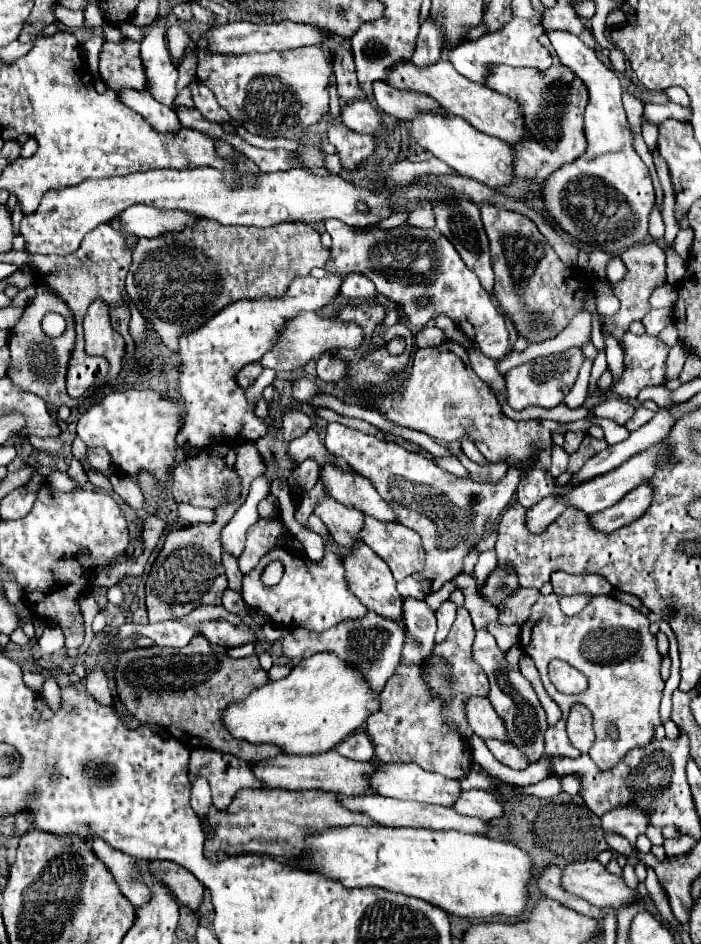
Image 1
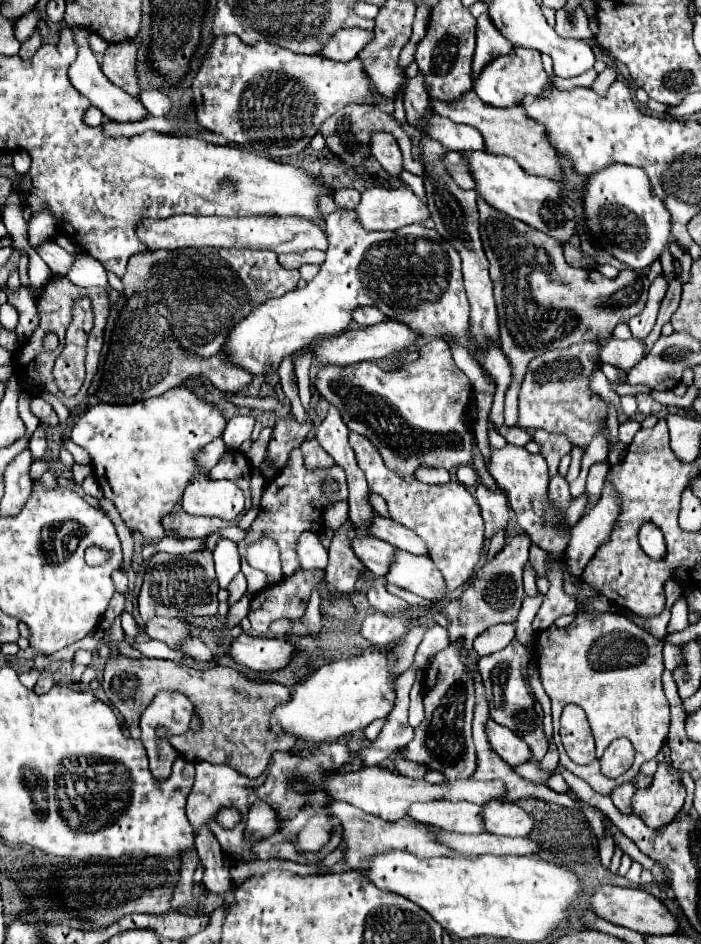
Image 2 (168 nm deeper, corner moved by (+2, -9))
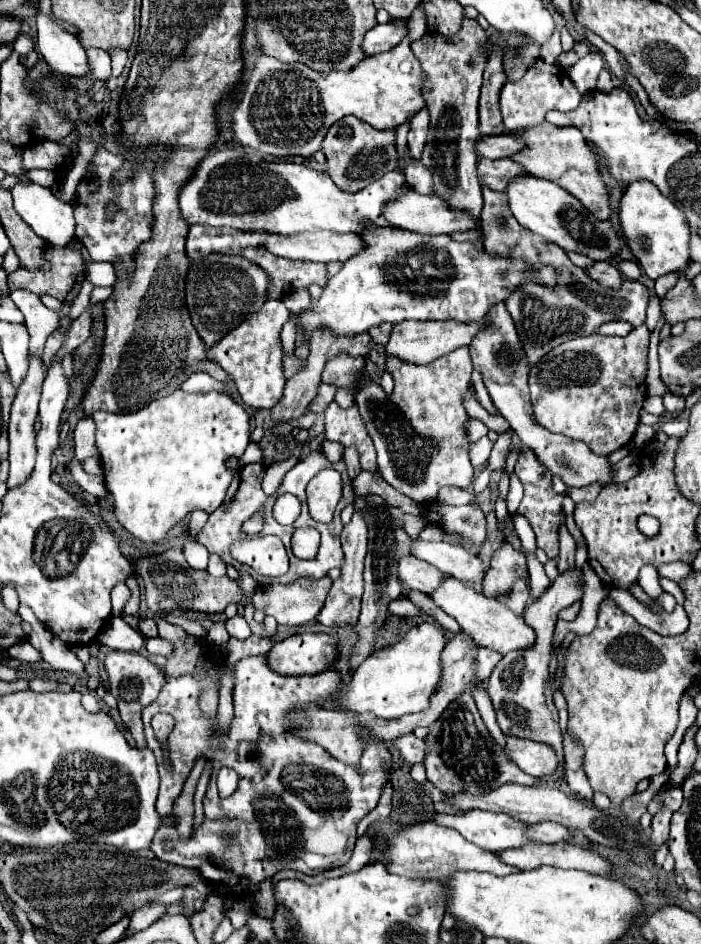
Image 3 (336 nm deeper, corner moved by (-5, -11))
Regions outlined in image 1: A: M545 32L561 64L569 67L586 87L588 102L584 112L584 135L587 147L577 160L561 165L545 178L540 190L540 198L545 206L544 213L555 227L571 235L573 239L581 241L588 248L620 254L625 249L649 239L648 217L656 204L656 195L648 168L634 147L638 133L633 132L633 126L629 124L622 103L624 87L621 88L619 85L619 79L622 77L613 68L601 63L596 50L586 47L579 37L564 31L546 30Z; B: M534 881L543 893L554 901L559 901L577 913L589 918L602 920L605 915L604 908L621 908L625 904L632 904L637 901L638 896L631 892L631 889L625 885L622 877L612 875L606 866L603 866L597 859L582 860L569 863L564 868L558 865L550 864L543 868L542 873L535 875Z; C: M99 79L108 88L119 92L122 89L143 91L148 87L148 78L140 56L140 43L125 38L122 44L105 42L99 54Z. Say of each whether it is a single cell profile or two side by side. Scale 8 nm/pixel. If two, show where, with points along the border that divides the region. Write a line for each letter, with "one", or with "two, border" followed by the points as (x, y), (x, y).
A: one
B: two, border (562, 868), (559, 885), (566, 892), (603, 908)
C: one

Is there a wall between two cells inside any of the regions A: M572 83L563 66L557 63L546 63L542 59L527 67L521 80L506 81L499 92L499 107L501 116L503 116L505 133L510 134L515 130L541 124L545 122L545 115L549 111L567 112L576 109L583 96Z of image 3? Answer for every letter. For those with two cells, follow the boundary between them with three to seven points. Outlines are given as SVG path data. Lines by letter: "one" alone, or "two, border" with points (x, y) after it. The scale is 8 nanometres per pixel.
A: one

